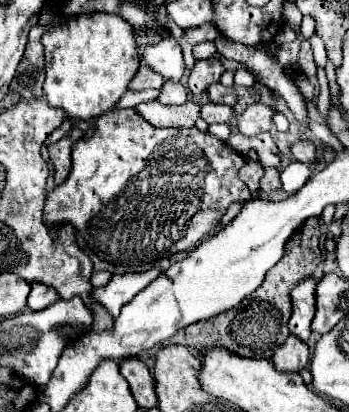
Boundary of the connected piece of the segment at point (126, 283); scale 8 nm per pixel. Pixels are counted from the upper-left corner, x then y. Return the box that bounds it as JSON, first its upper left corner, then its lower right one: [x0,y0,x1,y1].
[92,268,160,318]

